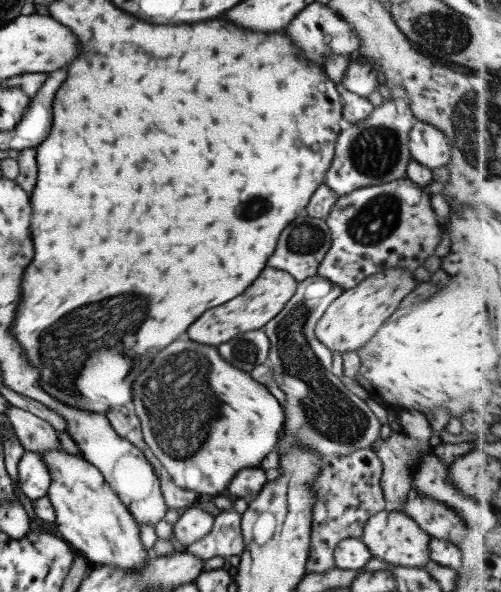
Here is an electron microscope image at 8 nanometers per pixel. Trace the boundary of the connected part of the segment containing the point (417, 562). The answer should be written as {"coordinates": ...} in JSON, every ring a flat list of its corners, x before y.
{"coordinates":[[381,510,367,518,359,539,373,557,377,557,377,559,381,559,385,563,393,563,393,565,399,567,422,568,430,561,428,559,430,538,402,511]]}

